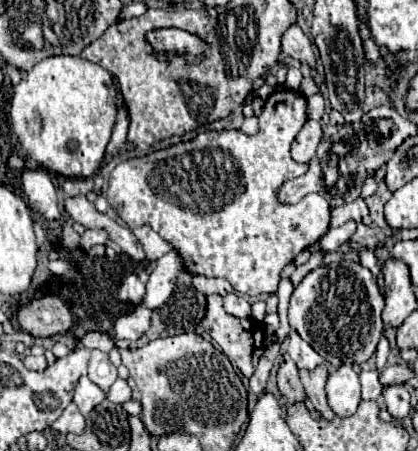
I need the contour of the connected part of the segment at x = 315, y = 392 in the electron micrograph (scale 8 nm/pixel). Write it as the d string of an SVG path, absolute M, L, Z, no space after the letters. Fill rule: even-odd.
M318 366L314 370L300 370L300 380L302 380L302 386L306 390L306 396L310 398L310 402L314 404L314 408L322 414L324 420L334 420L334 412L328 408L328 402L326 402L326 392L324 392L324 386L326 386L326 378L328 378L328 372L326 372L326 366Z

